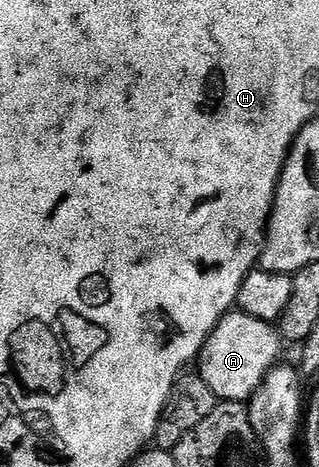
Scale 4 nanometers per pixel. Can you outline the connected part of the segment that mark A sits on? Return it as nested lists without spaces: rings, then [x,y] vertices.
[[[234,309],[217,322],[209,334],[199,356],[199,374],[221,401],[248,401],[253,398],[257,387],[273,367],[278,366],[281,355],[282,336],[272,323],[264,323]]]

